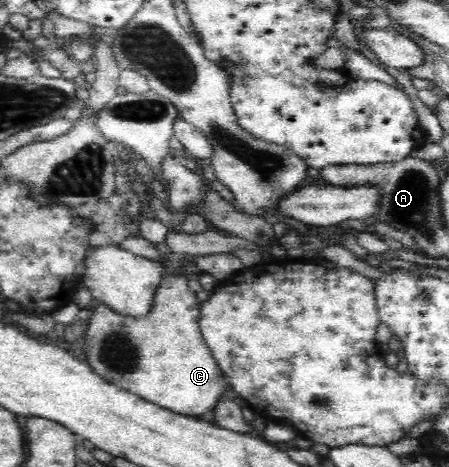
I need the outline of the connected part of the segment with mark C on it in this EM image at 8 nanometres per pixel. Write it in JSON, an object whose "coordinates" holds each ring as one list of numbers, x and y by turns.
{"coordinates":[[172,265,158,284,153,304,145,316,125,316,124,313,115,312,105,303,101,303,88,319,81,344,85,344,85,358,89,366,107,382,125,388,129,392,135,392,145,400,173,410,179,415,187,414,189,417,198,418,207,410,216,408,227,390,228,379,201,334,200,302,197,300,196,292,189,289,187,281,186,268]]}

